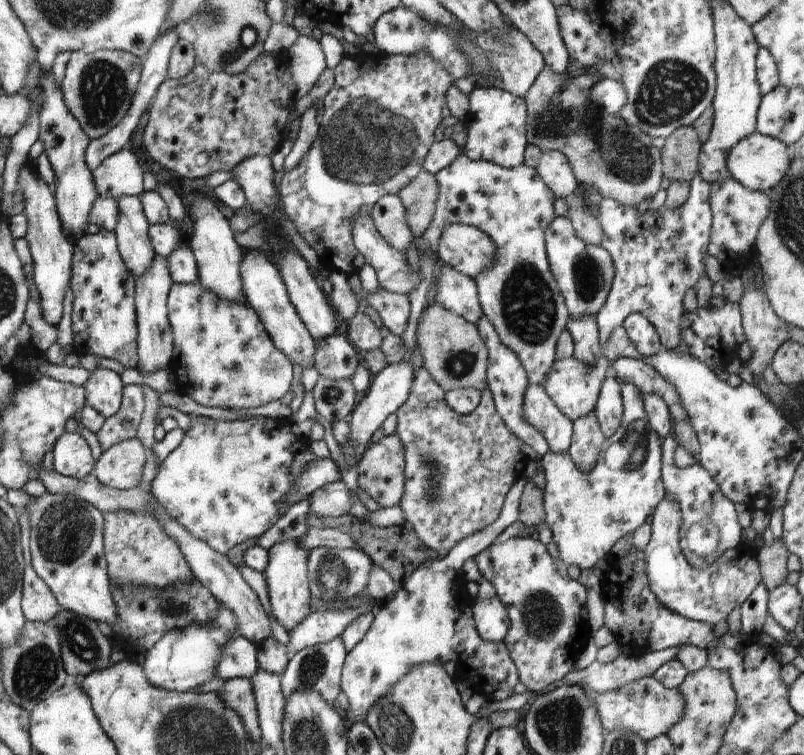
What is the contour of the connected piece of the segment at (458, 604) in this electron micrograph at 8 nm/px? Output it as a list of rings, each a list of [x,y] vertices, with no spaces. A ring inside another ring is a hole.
[[[523,475],[516,479],[499,518],[491,526],[456,543],[444,558],[420,564],[390,600],[379,604],[368,632],[347,654],[344,663],[343,691],[349,702],[345,716],[350,725],[366,722],[366,715],[376,701],[390,695],[396,683],[419,664],[456,662],[460,674],[466,677],[468,662],[470,665],[478,662],[478,666],[474,664],[474,672],[492,686],[489,700],[500,702],[514,693],[519,669],[503,641],[485,641],[480,632],[476,632],[472,600],[464,588],[466,578],[463,568],[468,559],[490,547],[501,532],[518,520],[519,502],[526,483],[527,478]]]

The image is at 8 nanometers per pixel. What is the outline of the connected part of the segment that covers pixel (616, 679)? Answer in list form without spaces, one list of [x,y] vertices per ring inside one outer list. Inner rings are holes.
[[[678,646],[648,652],[640,657],[626,656],[621,652],[612,662],[602,664],[593,661],[585,669],[572,671],[566,680],[556,682],[556,684],[558,686],[560,684],[578,684],[588,693],[592,691],[612,692],[639,678],[652,677],[661,665],[676,659],[677,653]]]

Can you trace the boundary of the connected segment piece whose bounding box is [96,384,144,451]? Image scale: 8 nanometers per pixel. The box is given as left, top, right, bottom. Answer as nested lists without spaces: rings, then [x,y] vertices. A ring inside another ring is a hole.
[[[141,385],[124,386],[122,406],[116,415],[107,417],[96,438],[102,451],[107,451],[111,446],[136,437],[136,430],[144,410],[144,395]]]

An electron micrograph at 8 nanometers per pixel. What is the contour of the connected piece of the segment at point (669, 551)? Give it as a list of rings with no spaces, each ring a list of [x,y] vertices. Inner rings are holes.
[[[665,496],[652,513],[651,537],[643,550],[646,553],[647,576],[652,576],[652,588],[656,596],[660,596],[660,602],[671,608],[672,612],[714,626],[726,619],[736,606],[742,606],[761,582],[757,548],[739,544],[736,548],[726,550],[706,568],[699,569],[687,560],[682,551],[682,523],[679,501]]]

